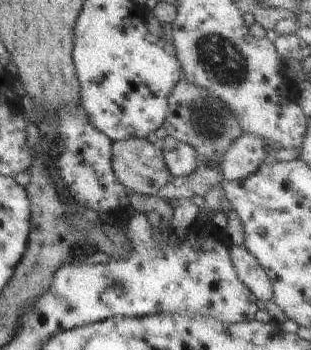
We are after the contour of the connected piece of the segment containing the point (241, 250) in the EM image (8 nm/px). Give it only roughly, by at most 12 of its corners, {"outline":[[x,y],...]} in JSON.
{"outline":[[230,245],[237,277],[260,301],[273,299],[266,271],[243,246]]}

